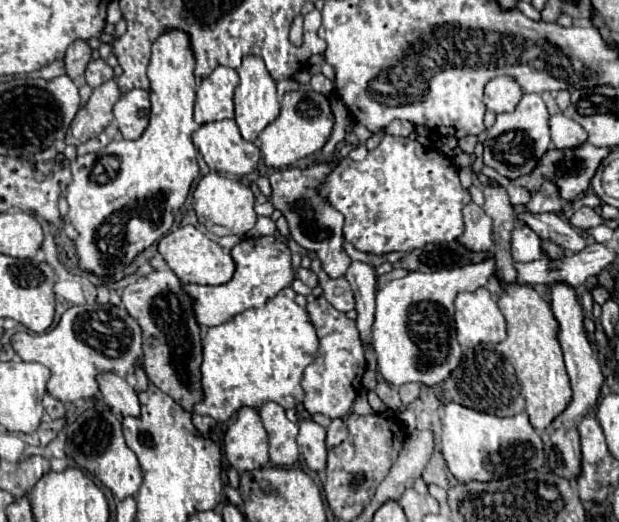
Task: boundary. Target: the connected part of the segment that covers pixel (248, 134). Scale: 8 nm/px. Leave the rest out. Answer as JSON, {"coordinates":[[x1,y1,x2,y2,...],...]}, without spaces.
{"coordinates":[[250,55,246,59,242,59,242,65,238,67,238,75,240,75,240,83,236,87,234,93,234,105,236,105,236,123,240,127,240,133,246,141,254,143,256,137,260,135,260,131,270,125,278,113,280,113,280,103,278,103,278,95,276,95,276,83,270,77,270,73,264,67,264,61,258,59,256,55]]}

